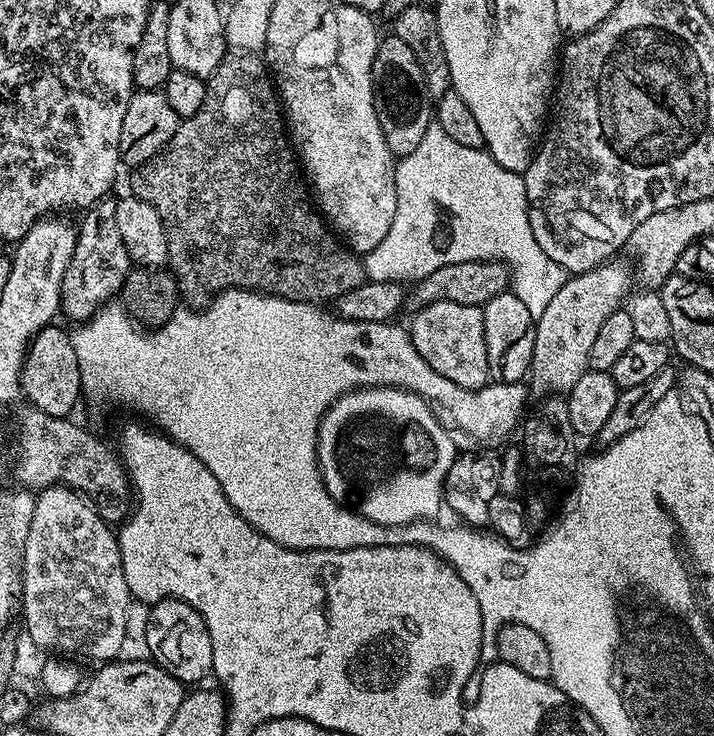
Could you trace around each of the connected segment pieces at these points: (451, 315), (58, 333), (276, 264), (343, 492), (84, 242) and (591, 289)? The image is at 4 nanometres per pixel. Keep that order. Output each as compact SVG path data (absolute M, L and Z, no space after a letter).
M434 302L411 318L414 350L418 350L418 354L422 354L426 363L442 374L442 378L465 390L478 390L489 383L483 307L462 306L459 302Z
M56 327L43 328L32 340L22 366L20 387L23 399L25 401L28 399L27 403L31 407L48 416L68 418L73 415L72 411L75 410L76 403L81 403L82 400L80 367L78 354L74 354L71 335Z
M233 51L225 55L224 61L212 71L206 80L206 99L202 101L202 110L193 116L185 116L176 127L174 138L164 148L159 156L150 158L144 164L131 169L131 195L137 196L142 202L150 202L154 210L158 210L158 218L162 218L162 226L168 239L167 267L176 278L180 287L183 303L188 306L207 306L215 296L229 292L231 288L245 288L247 292L262 292L270 296L281 296L287 300L302 300L305 302L335 301L337 296L354 290L354 286L362 286L366 279L364 261L351 248L338 239L337 233L322 219L321 213L314 210L309 189L302 179L302 168L294 155L290 137L286 131L286 121L282 115L282 105L274 87L273 77L266 67L265 61L255 52Z
M358 388L340 396L324 411L316 435L316 460L320 464L320 473L324 479L326 490L339 504L345 504L358 516L370 518L370 522L378 522L382 526L395 526L400 520L412 519L413 516L423 516L424 513L435 512L436 499L439 496L440 482L447 477L447 472L454 459L452 452L453 433L441 424L439 418L432 412L429 401L423 400L418 394L409 392L407 388Z
M102 199L87 209L83 216L84 221L79 221L78 224L74 254L70 258L70 266L66 266L60 290L61 309L65 313L68 311L76 322L91 320L105 304L119 297L133 267L126 246L122 242L122 234L118 234L116 200Z
M605 262L588 272L569 275L562 290L551 293L545 299L548 301L545 302L544 309L536 316L534 354L530 369L530 381L532 380L532 388L537 392L537 397L567 394L574 382L578 382L578 378L589 371L590 349L598 335L598 329L610 314L617 312L625 303L629 295L628 286L634 280L629 265L627 268L624 264L616 263Z

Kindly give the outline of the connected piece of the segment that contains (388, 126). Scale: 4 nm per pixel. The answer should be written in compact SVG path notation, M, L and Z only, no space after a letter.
M394 34L381 39L376 45L374 66L372 67L372 89L374 90L374 110L378 114L378 126L382 126L382 138L390 146L393 157L410 154L418 147L418 142L426 138L426 130L434 124L434 100L428 95L426 78L414 50Z

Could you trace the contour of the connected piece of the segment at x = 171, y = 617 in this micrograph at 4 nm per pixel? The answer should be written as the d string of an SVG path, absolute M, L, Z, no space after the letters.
M159 600L151 605L146 622L146 646L150 646L150 657L161 668L185 686L196 686L212 676L214 646L210 646L210 630L194 610L181 600Z

